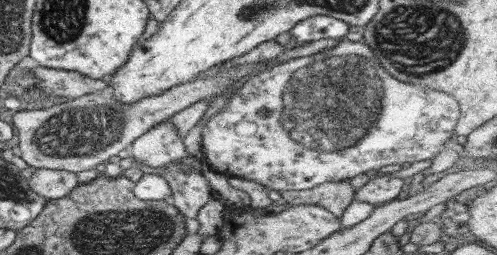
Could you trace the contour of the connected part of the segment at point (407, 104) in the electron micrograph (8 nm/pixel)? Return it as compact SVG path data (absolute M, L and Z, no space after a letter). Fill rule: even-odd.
M343 38L339 44L326 51L315 52L309 56L299 56L295 59L283 60L282 63L275 63L273 68L259 73L253 80L245 81L241 87L231 95L219 113L208 118L207 123L201 129L201 151L205 153L207 162L215 168L215 172L229 177L247 178L258 182L267 189L300 191L314 187L324 182L342 181L353 178L357 174L375 170L381 166L398 164L401 166L433 158L443 150L444 143L451 136L459 116L459 107L452 96L439 92L433 88L423 86L411 86L397 82L391 75L383 72L377 59L369 48L362 42L353 42Z

